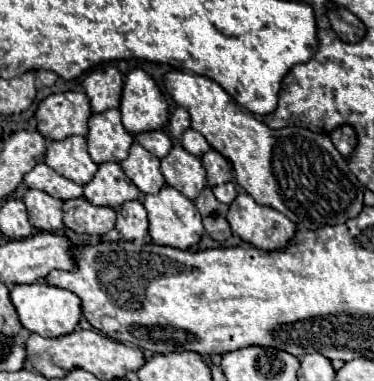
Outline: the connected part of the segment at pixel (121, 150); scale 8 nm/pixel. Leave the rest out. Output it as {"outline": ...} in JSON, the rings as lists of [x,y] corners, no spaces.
{"outline":[[[113,108],[89,118],[87,144],[93,162],[121,162],[127,158],[129,146],[133,144],[133,134],[125,130],[121,122],[121,112]]]}

